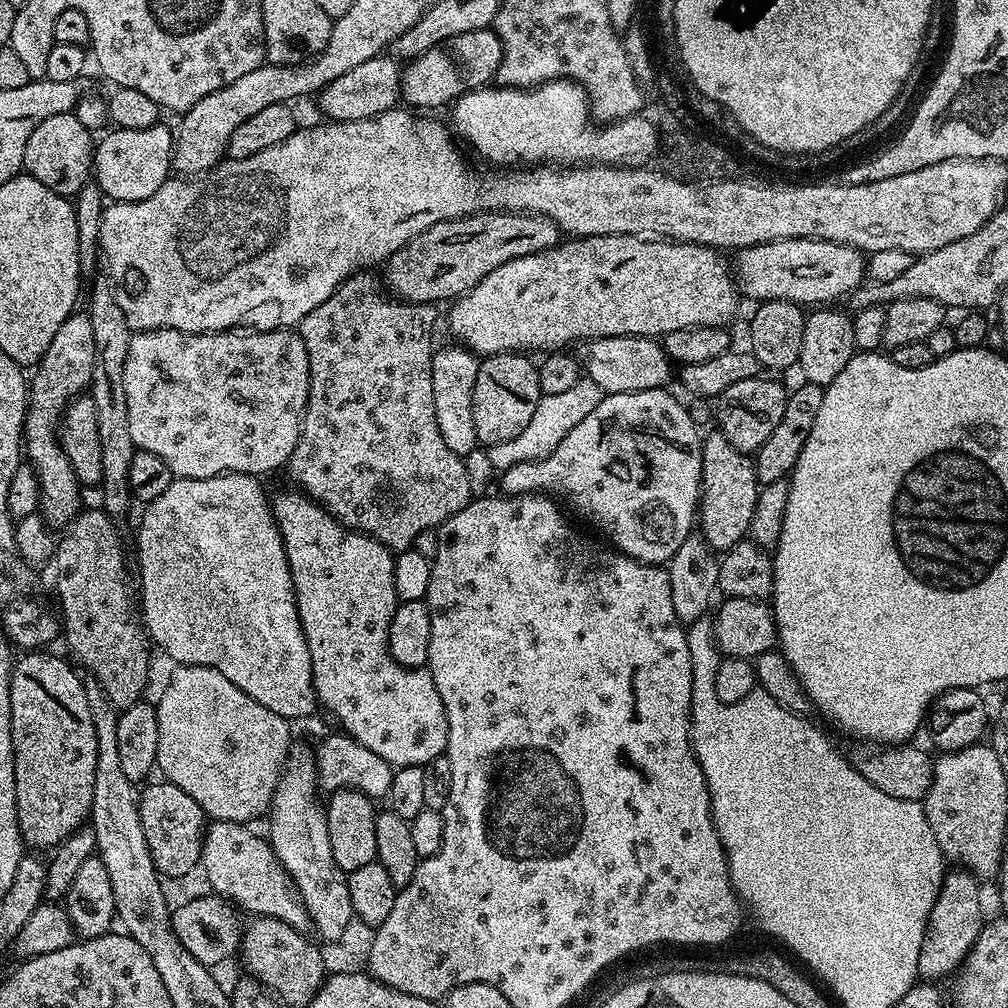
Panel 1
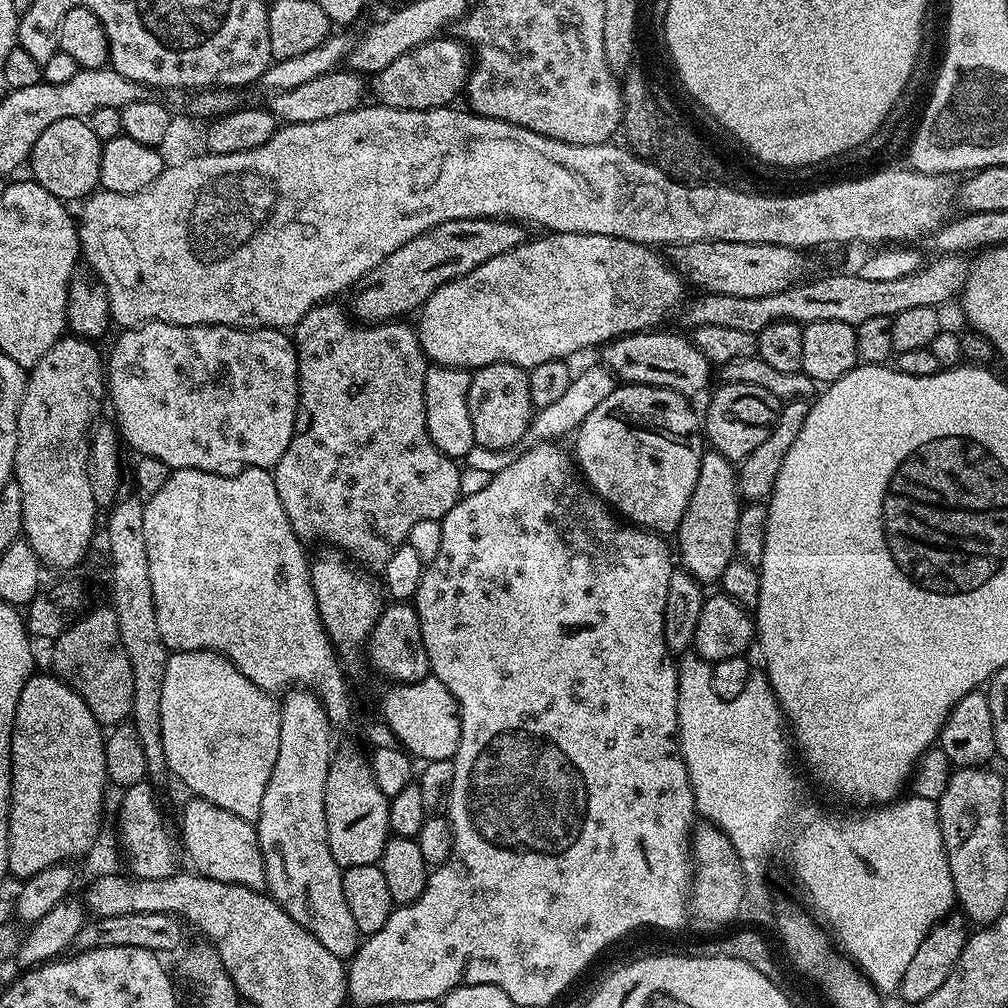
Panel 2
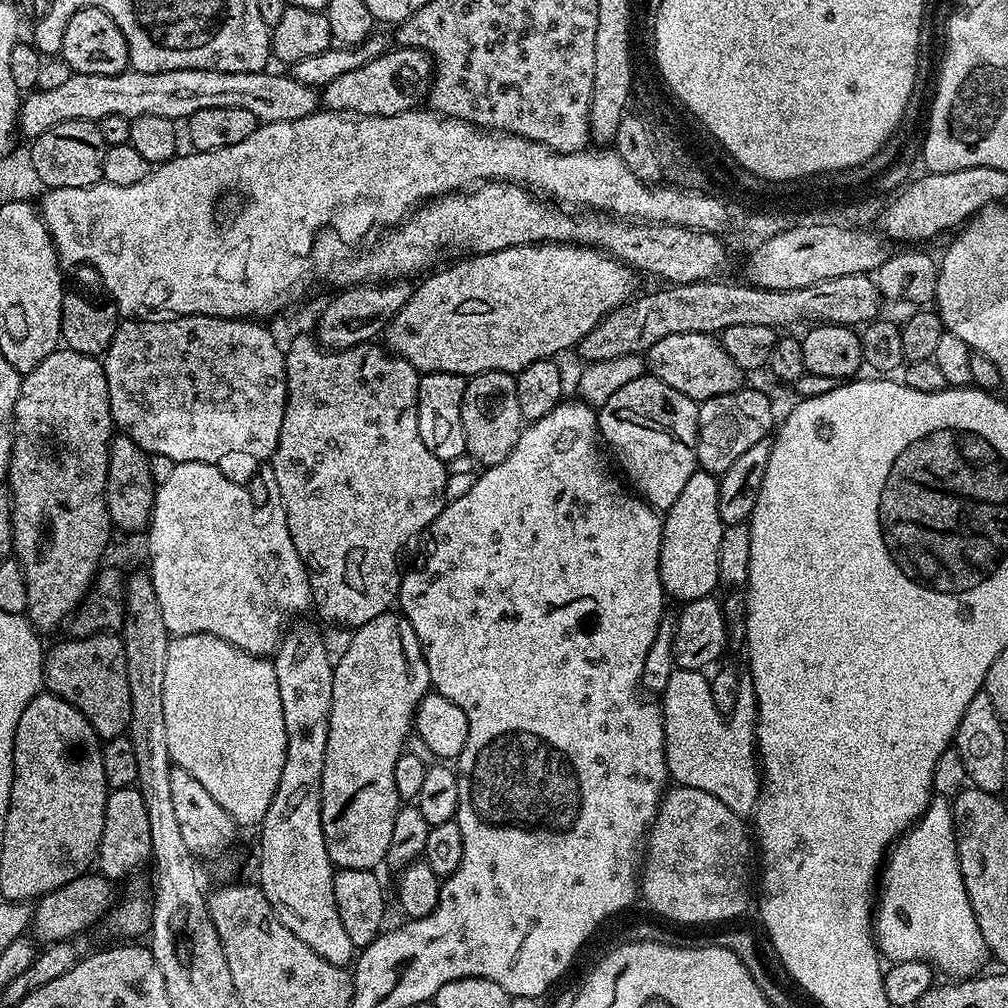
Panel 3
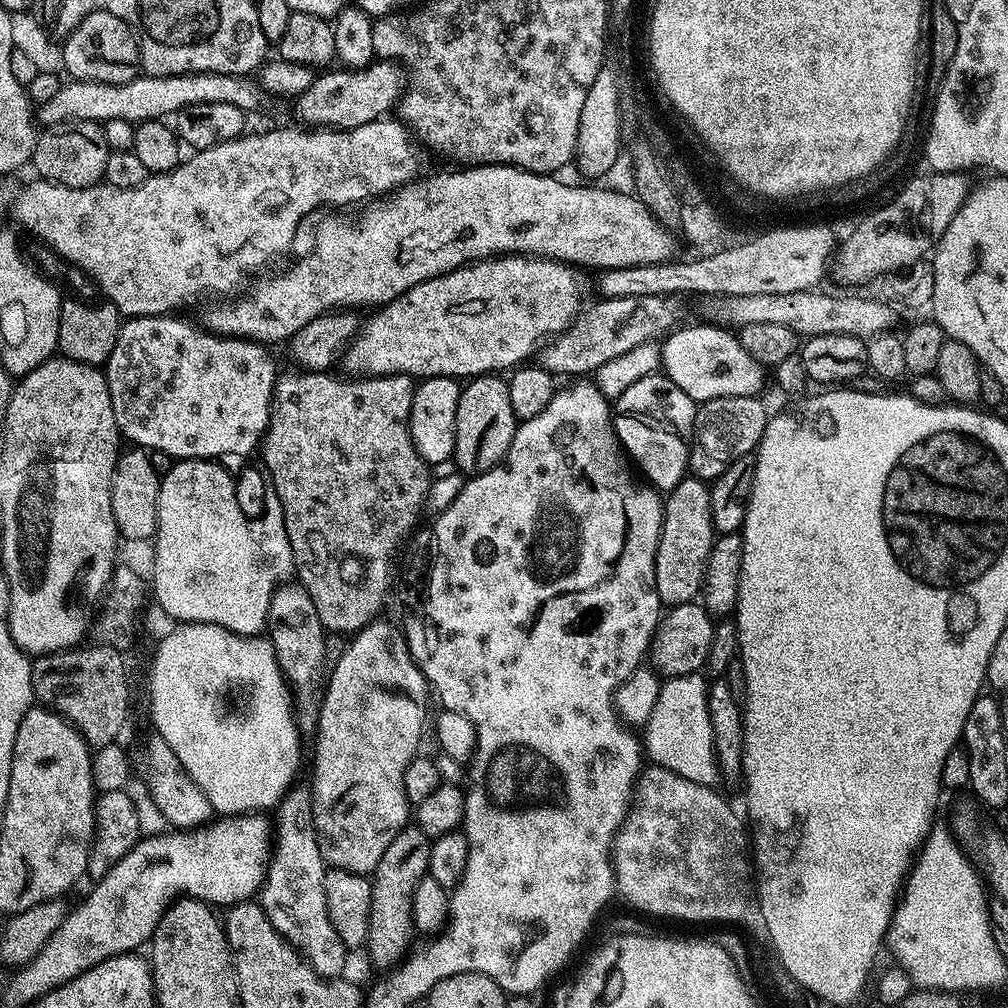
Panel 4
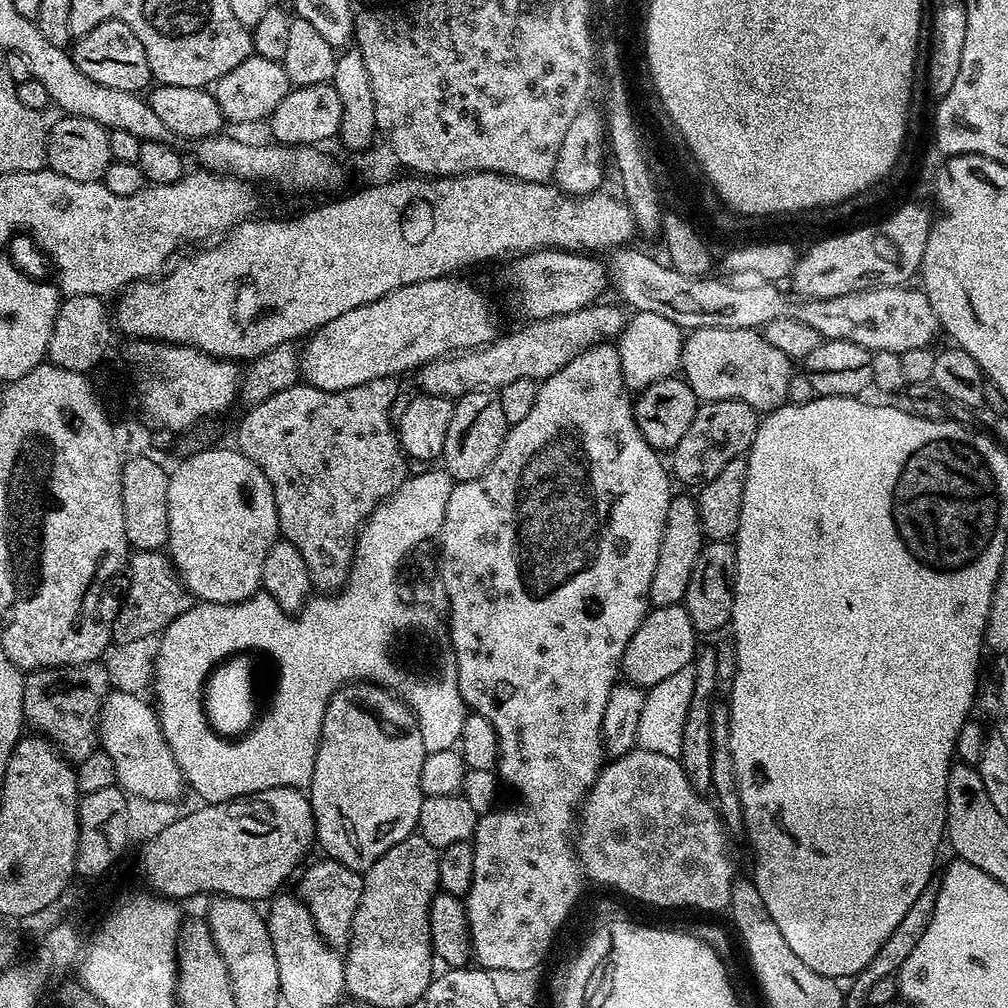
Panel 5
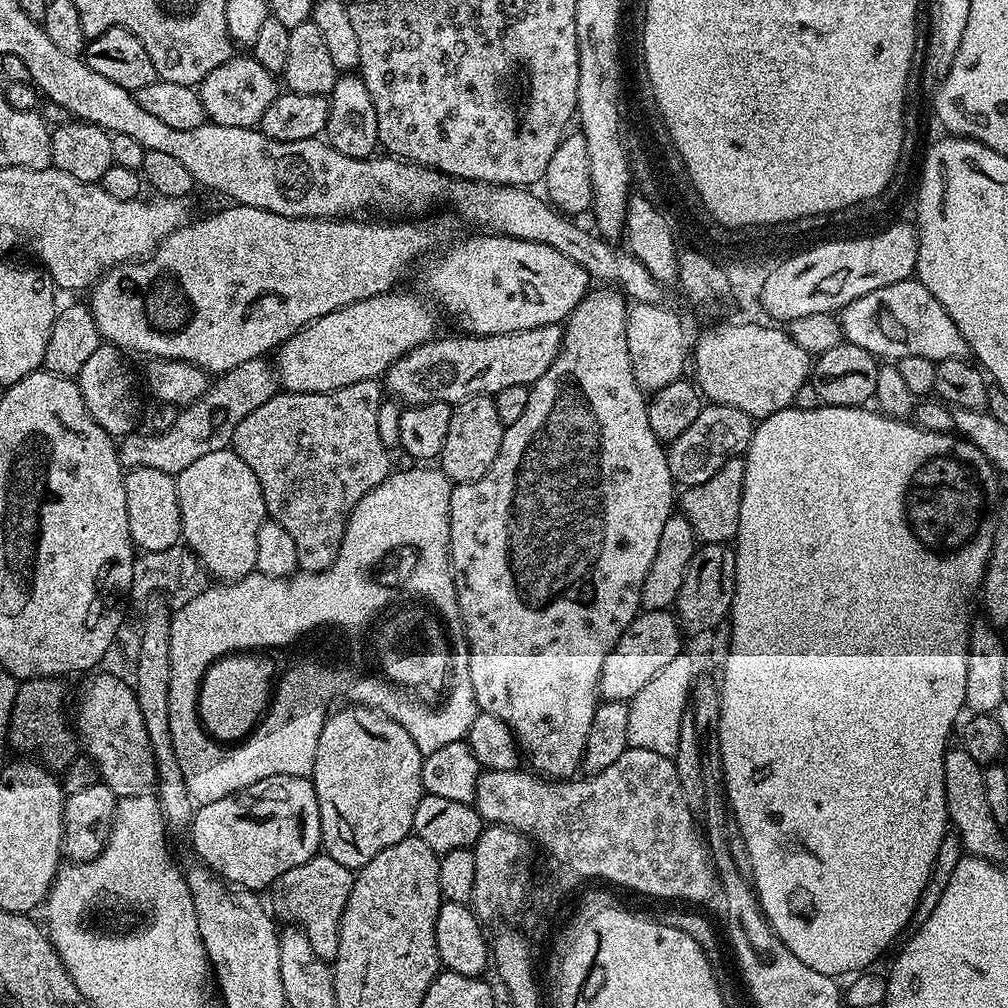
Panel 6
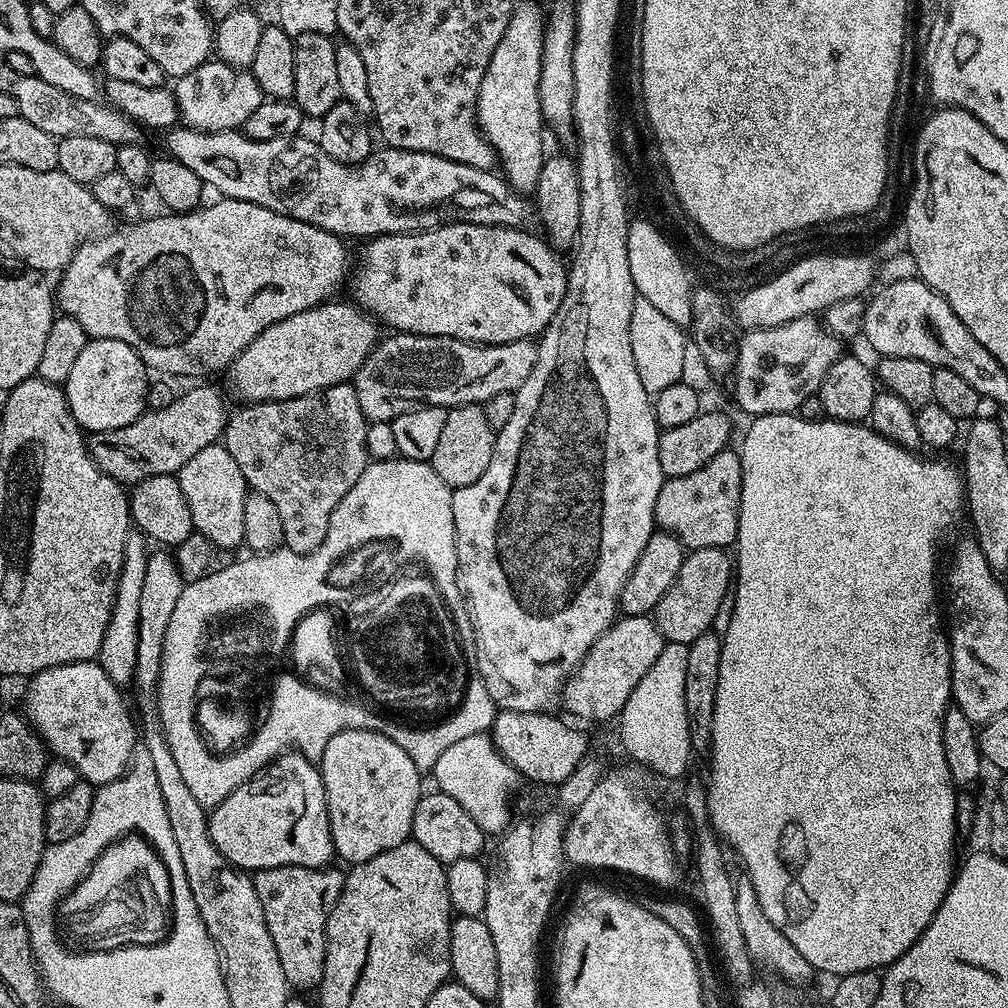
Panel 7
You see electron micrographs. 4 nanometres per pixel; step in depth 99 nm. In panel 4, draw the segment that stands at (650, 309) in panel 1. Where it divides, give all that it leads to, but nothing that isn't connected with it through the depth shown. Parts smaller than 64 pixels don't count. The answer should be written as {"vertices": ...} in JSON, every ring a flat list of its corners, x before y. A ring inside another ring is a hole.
{"vertices":[[502,256,477,260,453,272,430,278,402,294,396,300,377,307,368,321,353,336,342,356,345,373,356,378,406,375,413,378,451,376,475,378,496,374,500,368,515,369,541,342,561,332,581,311,580,288,571,267,558,260]]}

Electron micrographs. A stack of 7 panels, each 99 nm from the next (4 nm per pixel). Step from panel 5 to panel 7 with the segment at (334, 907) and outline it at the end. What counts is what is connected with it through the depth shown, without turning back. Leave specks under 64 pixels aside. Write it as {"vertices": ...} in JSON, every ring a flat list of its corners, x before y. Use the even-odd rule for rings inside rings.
{"vertices":[[278,866,267,868,252,876,254,890,258,890,258,902,262,902,262,914,266,914,266,930,270,930,270,938,274,938,274,950,278,950,278,962,282,962,282,974,286,974,289,985,296,988,319,989,326,962,326,922,330,918,330,910,334,910,334,902,342,894,345,873,339,872,336,866,323,868,303,868,294,866]]}

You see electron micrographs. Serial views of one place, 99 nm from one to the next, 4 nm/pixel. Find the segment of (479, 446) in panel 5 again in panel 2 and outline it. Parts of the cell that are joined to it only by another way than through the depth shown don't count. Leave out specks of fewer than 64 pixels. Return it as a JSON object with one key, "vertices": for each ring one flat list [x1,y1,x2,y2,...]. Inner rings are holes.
{"vertices":[[487,364,472,372,470,394,470,426,474,426,474,438,478,446,486,446,486,450,512,450,520,439,528,436,528,427,532,425,534,409,528,386,528,372,516,364]]}

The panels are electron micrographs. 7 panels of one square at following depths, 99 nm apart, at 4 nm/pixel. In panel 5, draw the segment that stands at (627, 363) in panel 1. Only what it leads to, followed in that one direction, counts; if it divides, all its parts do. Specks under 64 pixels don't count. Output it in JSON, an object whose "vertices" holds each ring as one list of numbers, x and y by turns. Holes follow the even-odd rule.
{"vertices":[[698,328,689,331,680,368,697,401,741,400,760,414,770,413,787,401,790,378,794,375,793,361,782,354,782,350,770,346,763,334,754,328]]}

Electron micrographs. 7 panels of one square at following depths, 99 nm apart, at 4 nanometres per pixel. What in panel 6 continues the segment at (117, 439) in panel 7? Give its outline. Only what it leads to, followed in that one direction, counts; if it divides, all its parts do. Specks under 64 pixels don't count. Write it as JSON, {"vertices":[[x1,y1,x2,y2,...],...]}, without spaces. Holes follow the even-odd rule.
{"vertices":[[267,359,242,362,242,366,234,366,234,370,217,375,211,381,208,391,203,392,193,404,181,407,170,430,147,434,148,436,124,436,118,444,121,465,125,469,153,468,178,474,186,470,186,466,198,462,198,458,228,448,234,438,234,430,238,430,238,422,242,422,246,414,258,410,262,402,270,402,270,398,276,395,277,391,276,370]]}

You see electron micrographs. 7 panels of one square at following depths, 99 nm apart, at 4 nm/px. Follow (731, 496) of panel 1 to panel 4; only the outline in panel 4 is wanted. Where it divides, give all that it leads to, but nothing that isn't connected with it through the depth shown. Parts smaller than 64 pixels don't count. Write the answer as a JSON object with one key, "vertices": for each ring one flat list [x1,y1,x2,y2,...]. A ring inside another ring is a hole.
{"vertices":[[685,475,683,480,674,486,672,491,663,497,664,525,660,531,660,541,654,562,654,578,661,605,677,608,680,604,691,604,701,595,704,586,704,571,706,562,710,558,710,550,714,543,714,529,710,514,710,488,703,480,695,476]]}

